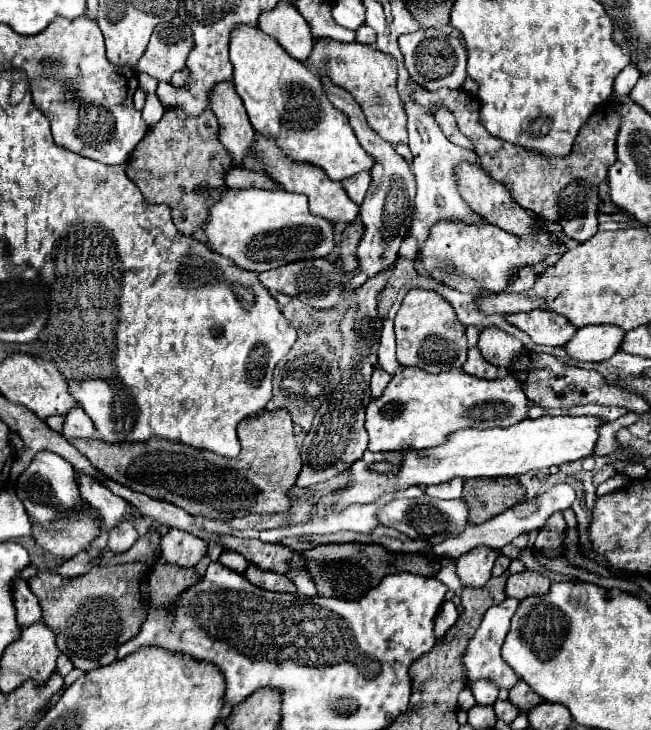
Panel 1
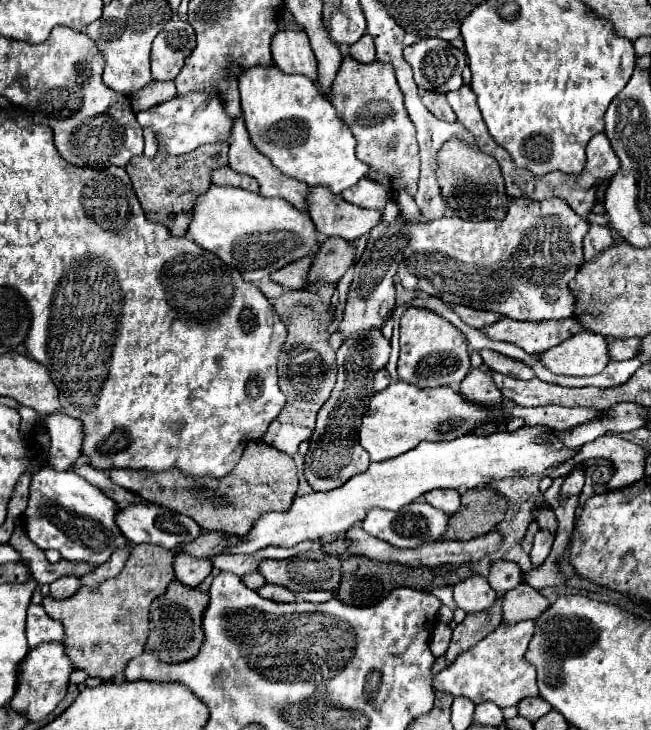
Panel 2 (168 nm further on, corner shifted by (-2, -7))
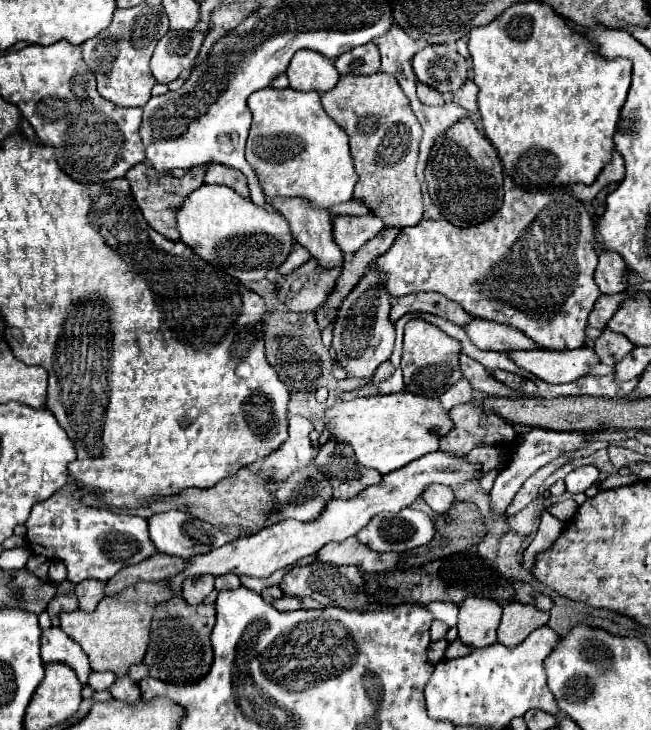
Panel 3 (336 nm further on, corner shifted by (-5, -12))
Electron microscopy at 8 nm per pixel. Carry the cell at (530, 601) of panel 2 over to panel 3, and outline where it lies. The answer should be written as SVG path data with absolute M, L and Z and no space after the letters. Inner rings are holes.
M509 602L503 608L501 626L497 628L499 642L505 646L515 646L523 642L535 628L545 626L549 622L549 612L537 610L533 604Z

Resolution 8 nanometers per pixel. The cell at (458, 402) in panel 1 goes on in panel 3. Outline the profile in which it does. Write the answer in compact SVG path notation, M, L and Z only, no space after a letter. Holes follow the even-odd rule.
M395 392L337 402L329 408L325 426L331 428L333 440L349 442L353 446L355 456L363 466L387 474L403 468L423 454L439 450L439 440L453 428L453 422L449 418L449 412L441 406L439 398Z

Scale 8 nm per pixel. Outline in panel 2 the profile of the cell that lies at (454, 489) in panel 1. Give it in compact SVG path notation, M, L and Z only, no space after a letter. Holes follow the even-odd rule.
M436 489L436 491L428 491L428 495L424 495L424 497L432 507L436 507L448 515L456 513L460 507L460 493L456 489L452 489L452 491Z

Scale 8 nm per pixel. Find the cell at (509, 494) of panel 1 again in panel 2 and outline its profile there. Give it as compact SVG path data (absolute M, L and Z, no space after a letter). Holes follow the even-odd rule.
M490 487L468 489L462 495L460 509L450 515L448 529L440 539L470 541L490 533L506 515L508 501L504 495Z

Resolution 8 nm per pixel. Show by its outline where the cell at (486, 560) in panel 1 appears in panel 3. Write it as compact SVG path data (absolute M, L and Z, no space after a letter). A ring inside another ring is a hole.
M469 596L459 604L459 640L473 648L483 648L497 642L497 626L501 622L501 606L483 596Z

